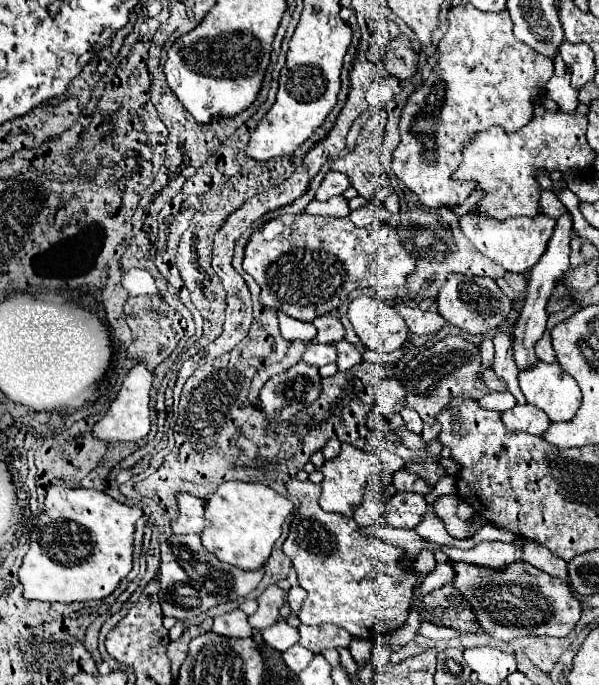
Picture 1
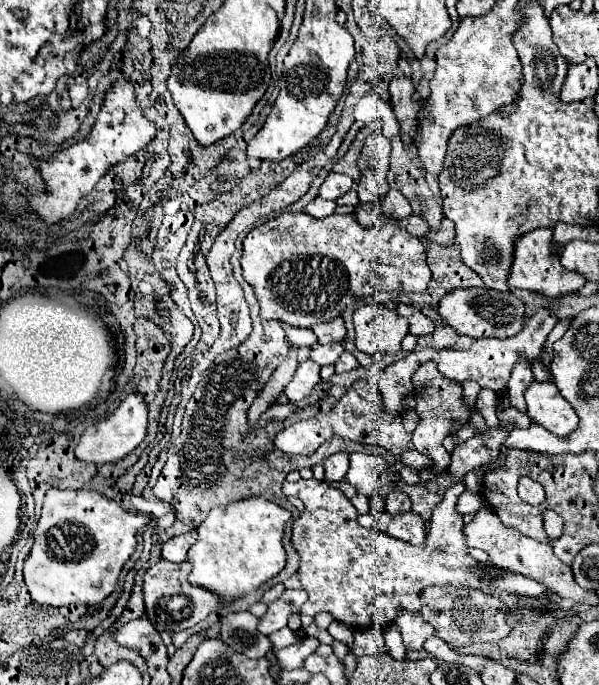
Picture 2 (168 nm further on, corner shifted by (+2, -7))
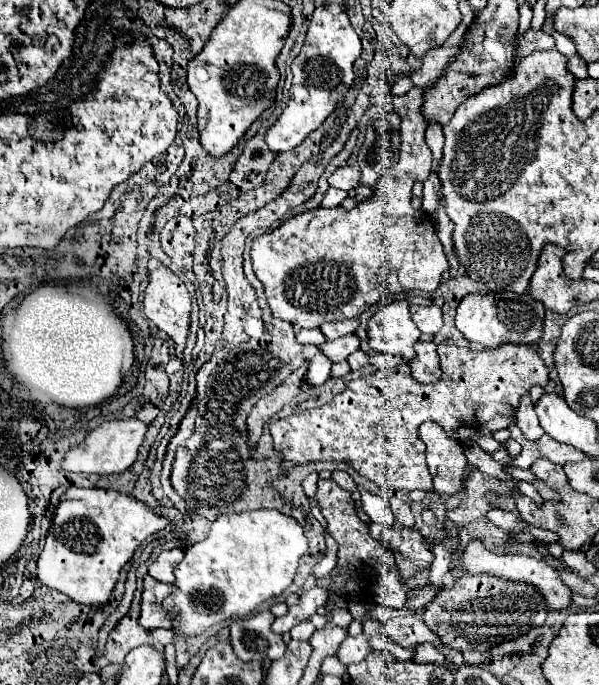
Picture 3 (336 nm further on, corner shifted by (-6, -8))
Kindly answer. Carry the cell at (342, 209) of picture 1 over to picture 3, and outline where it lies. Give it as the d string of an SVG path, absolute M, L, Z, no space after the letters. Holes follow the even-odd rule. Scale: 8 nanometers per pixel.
M328 188L326 196L324 196L324 200L322 200L322 206L324 206L324 208L336 208L336 206L340 206L340 202L342 202L346 196L348 196L348 194L346 194L344 190Z

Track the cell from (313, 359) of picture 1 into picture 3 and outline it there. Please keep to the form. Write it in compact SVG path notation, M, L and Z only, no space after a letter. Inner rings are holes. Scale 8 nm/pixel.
M350 334L346 338L336 338L336 340L328 340L320 346L322 354L326 354L332 362L344 362L352 352L356 352L360 346L360 340L356 338L356 334Z

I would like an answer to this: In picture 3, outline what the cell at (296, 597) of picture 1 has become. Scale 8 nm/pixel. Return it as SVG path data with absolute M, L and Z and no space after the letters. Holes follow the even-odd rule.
M304 620L302 624L298 624L298 626L294 626L290 630L290 634L292 634L294 640L308 640L312 636L312 632L316 632L316 630L314 630L314 626L308 620Z

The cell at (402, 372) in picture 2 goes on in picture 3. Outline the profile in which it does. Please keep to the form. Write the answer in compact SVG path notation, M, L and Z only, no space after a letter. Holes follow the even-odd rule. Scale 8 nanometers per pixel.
M416 342L414 350L416 350L416 356L410 362L406 362L414 380L418 380L420 384L438 382L438 378L442 376L442 370L438 364L436 344L434 342Z

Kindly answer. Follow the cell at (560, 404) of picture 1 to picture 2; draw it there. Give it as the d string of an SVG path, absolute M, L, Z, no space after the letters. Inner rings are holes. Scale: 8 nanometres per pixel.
M532 381L532 385L526 389L526 405L528 415L558 437L568 437L578 427L578 415L550 381Z

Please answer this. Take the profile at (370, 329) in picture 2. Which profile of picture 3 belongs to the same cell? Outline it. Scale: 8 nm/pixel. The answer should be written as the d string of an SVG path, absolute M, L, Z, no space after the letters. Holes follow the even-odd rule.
M394 300L380 308L368 322L368 338L376 352L400 356L402 360L414 358L414 344L420 338L420 330L410 318L408 302Z

